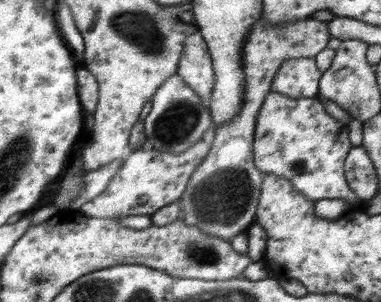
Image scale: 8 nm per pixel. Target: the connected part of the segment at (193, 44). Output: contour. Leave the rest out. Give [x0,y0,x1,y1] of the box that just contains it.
[177,31,215,103]

